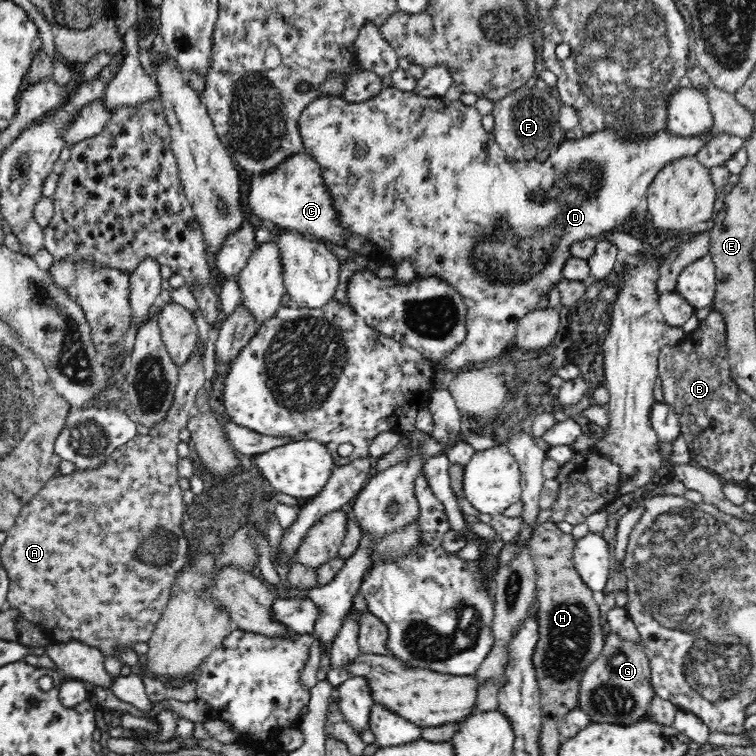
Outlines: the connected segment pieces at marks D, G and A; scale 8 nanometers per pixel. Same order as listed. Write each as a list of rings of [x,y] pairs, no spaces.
[[[384,87],[380,91],[380,96],[372,98],[370,102],[364,102],[364,104],[347,104],[345,100],[331,95],[318,98],[302,112],[298,121],[305,152],[313,156],[322,169],[322,177],[328,185],[327,189],[333,198],[335,209],[339,214],[339,222],[343,228],[365,238],[365,242],[368,242],[368,252],[374,252],[381,262],[392,258],[399,264],[400,260],[411,258],[414,260],[417,276],[439,276],[451,284],[463,298],[468,311],[465,341],[462,341],[462,344],[452,354],[440,362],[454,373],[469,366],[468,362],[490,360],[490,358],[496,358],[502,352],[506,352],[507,344],[516,342],[514,334],[516,334],[517,323],[528,315],[530,310],[534,310],[539,305],[540,296],[547,294],[550,288],[554,284],[557,285],[558,280],[562,278],[564,262],[571,257],[568,253],[568,246],[585,238],[602,239],[607,232],[625,228],[636,208],[642,204],[642,198],[646,196],[657,173],[663,170],[668,162],[672,162],[676,158],[696,155],[698,150],[719,132],[712,130],[710,135],[684,138],[662,131],[649,137],[620,139],[616,133],[603,130],[576,139],[576,141],[564,140],[544,162],[534,159],[517,161],[506,157],[504,151],[498,148],[493,131],[486,131],[482,127],[482,118],[483,116],[479,114],[475,106],[464,105],[460,101],[450,102],[444,97],[424,98],[416,93],[401,92],[395,87]]]
[[[607,628],[602,644],[602,653],[584,670],[579,686],[578,708],[586,712],[591,722],[606,722],[610,724],[634,724],[647,718],[648,706],[656,695],[651,685],[650,659],[646,655],[646,647],[642,642],[634,642],[620,638],[615,630]]]
[[[196,342],[194,352],[189,358],[179,366],[179,379],[177,382],[175,397],[165,421],[161,422],[161,430],[156,437],[136,435],[125,445],[118,447],[111,457],[98,468],[85,471],[73,471],[68,475],[57,474],[50,478],[36,496],[30,499],[20,510],[19,516],[15,519],[12,529],[2,535],[1,544],[1,562],[4,565],[8,577],[10,577],[9,592],[7,593],[7,606],[19,610],[24,618],[38,625],[43,629],[50,642],[70,642],[72,639],[78,639],[85,642],[88,646],[98,648],[104,655],[113,655],[113,648],[116,644],[132,647],[135,642],[147,642],[156,628],[157,622],[162,616],[162,610],[166,608],[170,600],[171,590],[176,572],[182,570],[189,562],[189,540],[183,530],[182,518],[187,514],[186,506],[182,498],[182,488],[178,485],[178,443],[181,441],[178,434],[182,428],[186,428],[186,422],[192,414],[194,400],[198,396],[198,390],[204,388],[206,376],[204,375],[204,352],[206,342]]]

